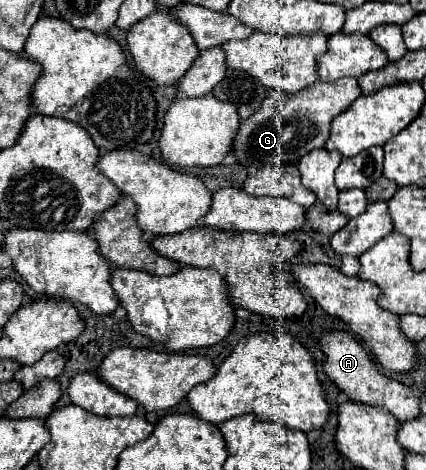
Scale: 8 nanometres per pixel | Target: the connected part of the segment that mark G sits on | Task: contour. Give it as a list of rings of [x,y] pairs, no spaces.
[[[340,79],[332,83],[318,81],[298,93],[270,93],[260,111],[250,119],[242,121],[240,131],[234,139],[234,157],[246,167],[296,163],[302,155],[314,149],[322,149],[330,135],[330,125],[336,115],[346,111],[362,95],[358,79]]]

